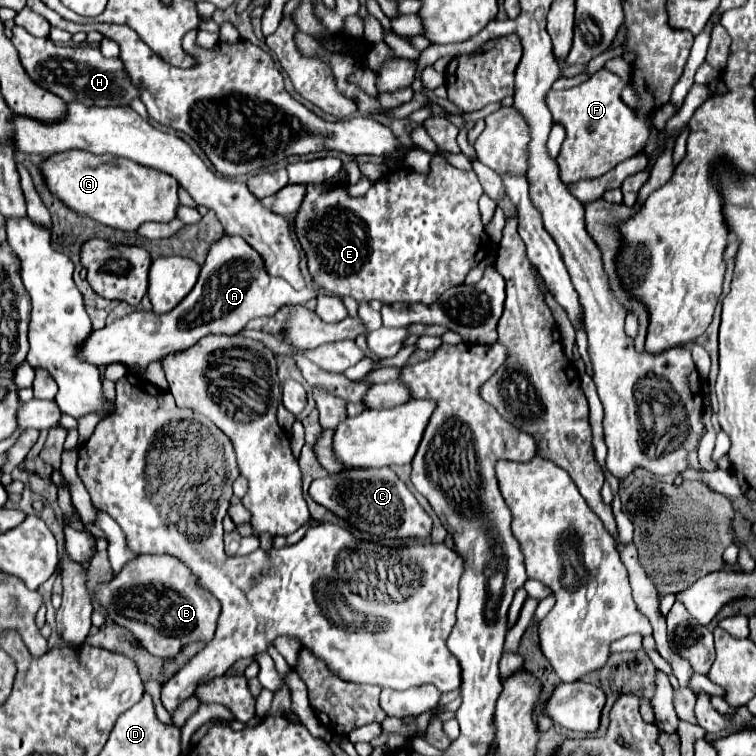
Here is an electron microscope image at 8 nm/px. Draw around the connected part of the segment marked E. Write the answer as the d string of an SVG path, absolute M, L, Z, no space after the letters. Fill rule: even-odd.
M433 157L431 159L431 175L415 175L415 171L405 169L405 171L393 171L387 177L379 179L377 183L371 185L371 189L363 195L363 197L349 197L347 195L347 187L325 187L323 185L311 185L301 209L297 213L295 219L295 233L297 239L309 259L309 273L317 277L317 283L327 291L333 293L337 297L345 297L351 295L357 301L371 301L371 299L383 299L387 305L391 303L399 303L399 301L407 301L407 303L435 303L443 291L447 291L449 287L461 285L465 281L465 275L489 253L489 237L483 231L483 223L481 223L481 213L479 213L479 197L483 195L483 187L477 179L477 175L473 171L461 171L457 167L453 167L449 161L445 161L443 157Z

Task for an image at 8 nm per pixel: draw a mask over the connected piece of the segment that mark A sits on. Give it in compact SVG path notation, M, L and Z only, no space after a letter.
M225 235L211 245L197 285L173 311L163 315L153 311L133 311L115 319L111 325L105 325L105 329L93 331L83 343L79 355L93 365L123 363L131 373L143 375L151 361L159 361L169 353L185 351L209 333L239 333L255 317L271 317L279 307L305 304L316 297L315 290L295 291L283 279L267 275L261 255L253 251L251 245L241 237Z

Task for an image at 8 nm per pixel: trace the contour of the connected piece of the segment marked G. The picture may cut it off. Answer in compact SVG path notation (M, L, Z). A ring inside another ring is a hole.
M63 151L41 163L47 187L75 213L87 215L107 227L137 231L143 223L169 223L179 209L175 177L113 155L91 155L87 151Z

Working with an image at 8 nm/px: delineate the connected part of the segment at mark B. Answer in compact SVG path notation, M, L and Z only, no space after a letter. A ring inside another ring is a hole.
M141 555L137 561L129 563L115 579L111 579L109 585L99 587L99 601L109 613L109 619L133 631L137 641L151 655L157 655L157 657L173 657L187 643L193 643L193 641L209 643L213 639L217 619L219 619L219 609L217 607L207 609L207 595L211 593L199 587L195 575L191 575L191 569L185 563L179 563L179 559L171 555Z

